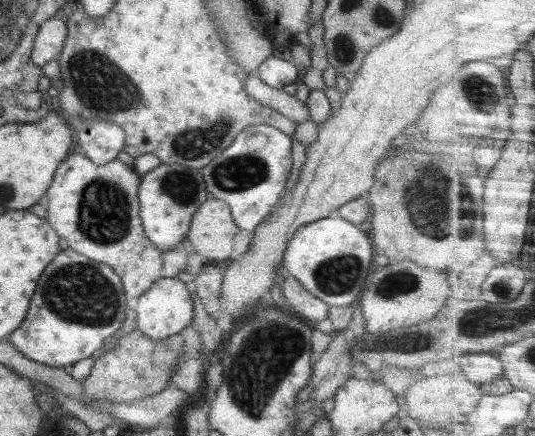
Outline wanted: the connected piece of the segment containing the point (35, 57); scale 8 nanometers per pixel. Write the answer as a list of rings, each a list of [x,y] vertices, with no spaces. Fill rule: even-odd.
[[[50,18],[48,21],[39,25],[34,45],[31,51],[31,60],[42,67],[55,57],[58,58],[59,53],[63,50],[64,41],[67,38],[67,22]]]

